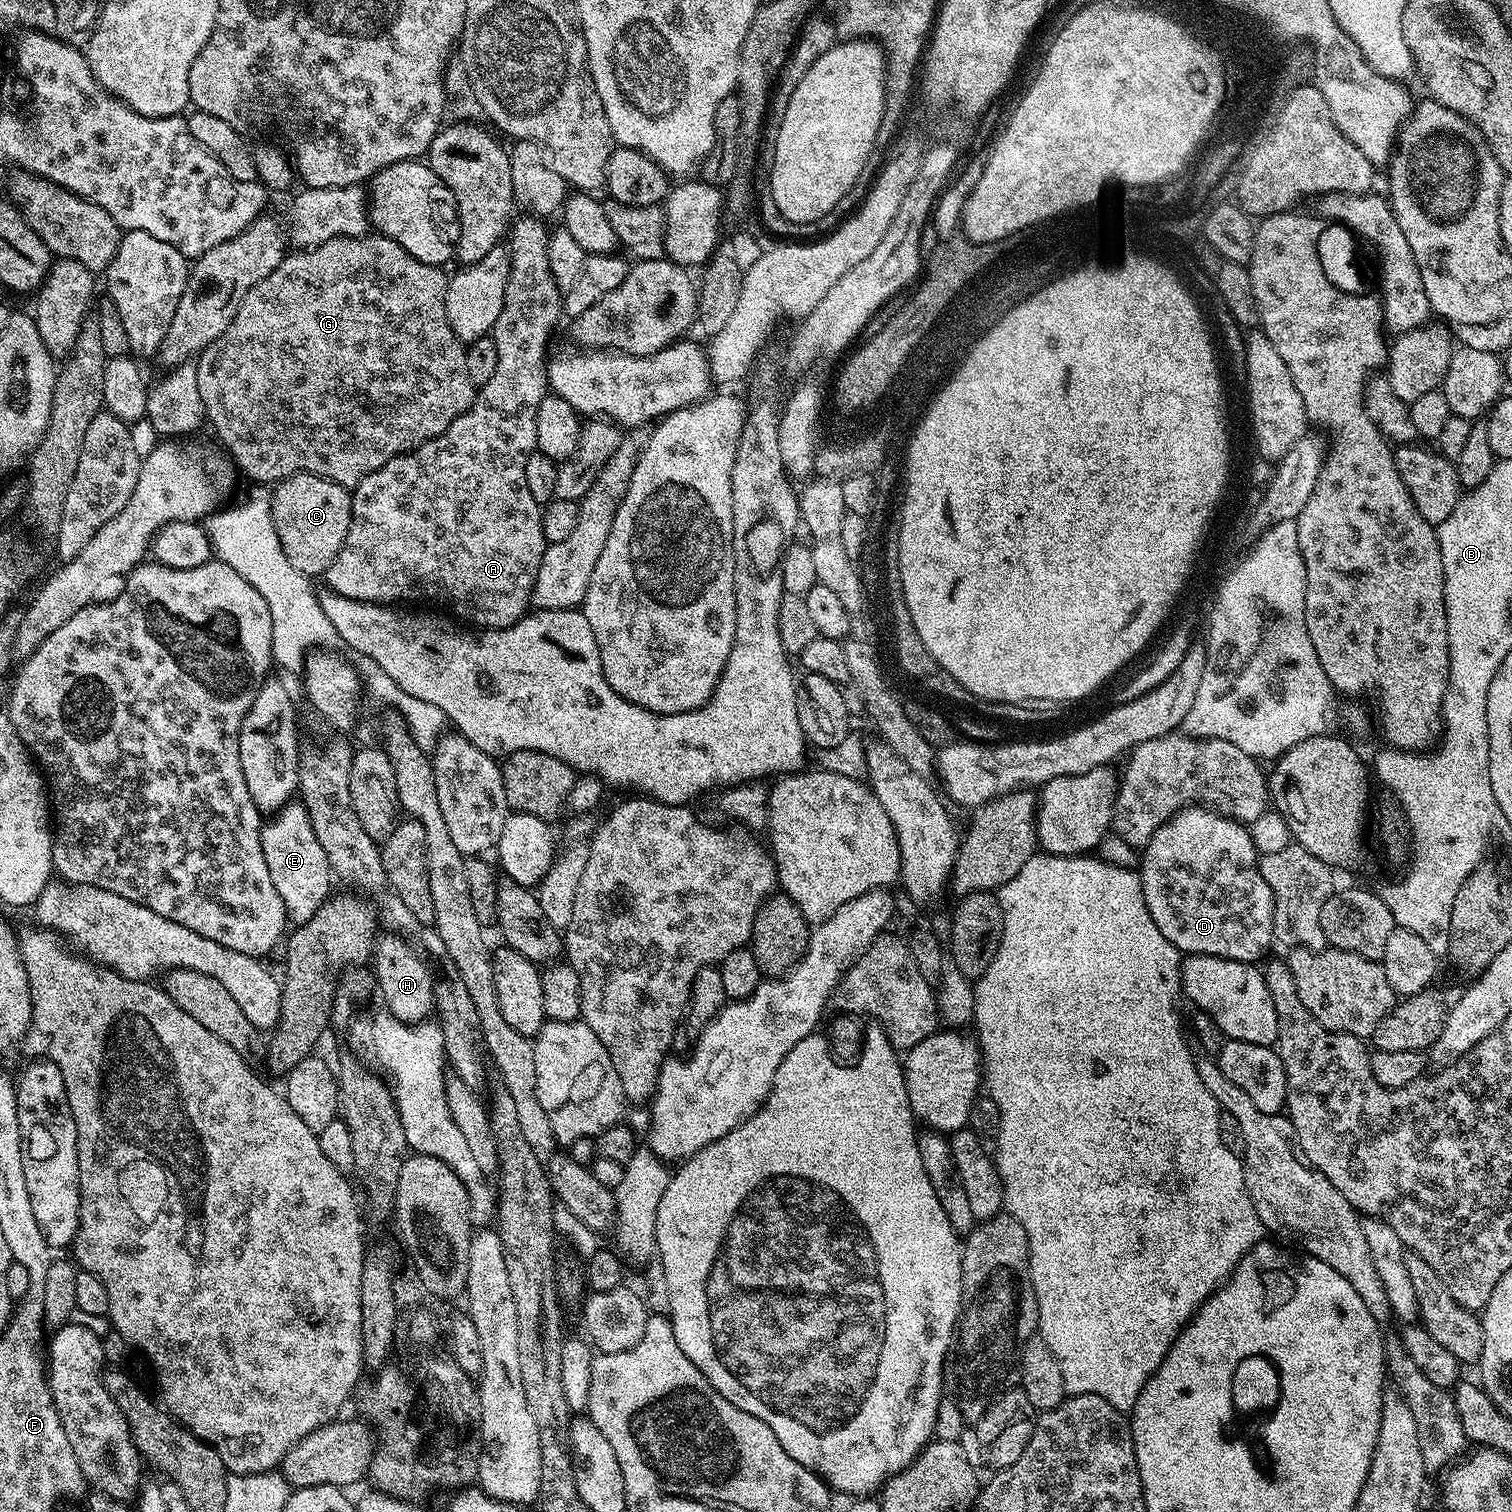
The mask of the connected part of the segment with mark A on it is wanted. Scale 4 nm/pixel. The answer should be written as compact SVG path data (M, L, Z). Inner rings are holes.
M524 214L521 215L520 221L517 219L510 228L510 240L512 236L512 244L510 243L510 255L512 261L510 262L510 278L506 282L506 298L502 302L502 314L498 314L498 322L494 322L490 337L492 338L495 349L497 351L497 365L494 369L494 376L490 378L488 382L478 388L476 393L476 401L473 402L471 408L468 411L461 414L458 418L454 418L454 422L450 422L450 426L442 434L438 434L438 438L433 440L427 440L422 446L418 446L414 452L403 452L400 456L390 458L390 462L386 462L386 466L382 466L378 470L374 470L368 476L362 478L360 485L354 489L351 489L352 493L352 521L350 522L350 530L346 534L346 542L342 542L342 550L338 550L338 558L334 558L334 562L329 566L326 573L326 581L328 580L327 587L331 591L342 594L346 598L351 600L361 600L362 602L370 602L371 604L387 604L389 606L399 605L399 600L433 600L436 604L441 604L444 609L447 610L453 617L459 618L465 625L475 626L480 630L487 630L490 628L505 628L511 624L516 624L523 618L524 615L529 611L530 605L532 604L532 587L534 582L538 578L538 566L542 566L542 558L544 557L544 550L546 547L546 541L542 534L542 518L544 517L542 511L542 505L536 501L530 490L526 486L526 458L530 458L530 454L536 451L536 435L538 434L538 406L542 402L542 398L549 395L550 389L548 387L548 362L550 359L550 351L548 352L548 343L552 340L552 331L556 328L556 323L562 320L562 290L554 282L554 278L550 274L550 258L548 257L548 238L550 235L549 229L544 229L545 221L537 218L535 215Z

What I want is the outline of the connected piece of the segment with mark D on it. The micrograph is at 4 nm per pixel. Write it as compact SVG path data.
M1208 806L1181 808L1152 835L1142 855L1138 883L1142 886L1146 910L1150 910L1154 926L1162 930L1162 938L1181 954L1217 956L1243 964L1256 964L1269 955L1268 947L1272 940L1274 944L1278 932L1276 903L1270 886L1266 886L1266 878L1262 878L1254 842L1240 821L1223 816Z

